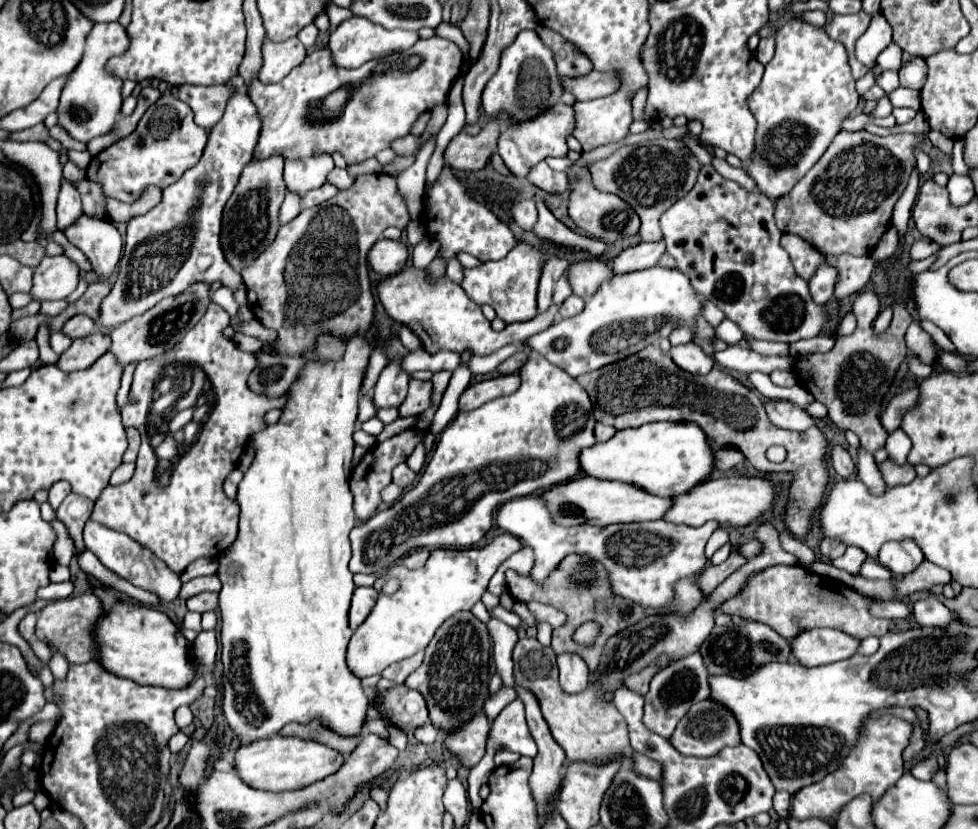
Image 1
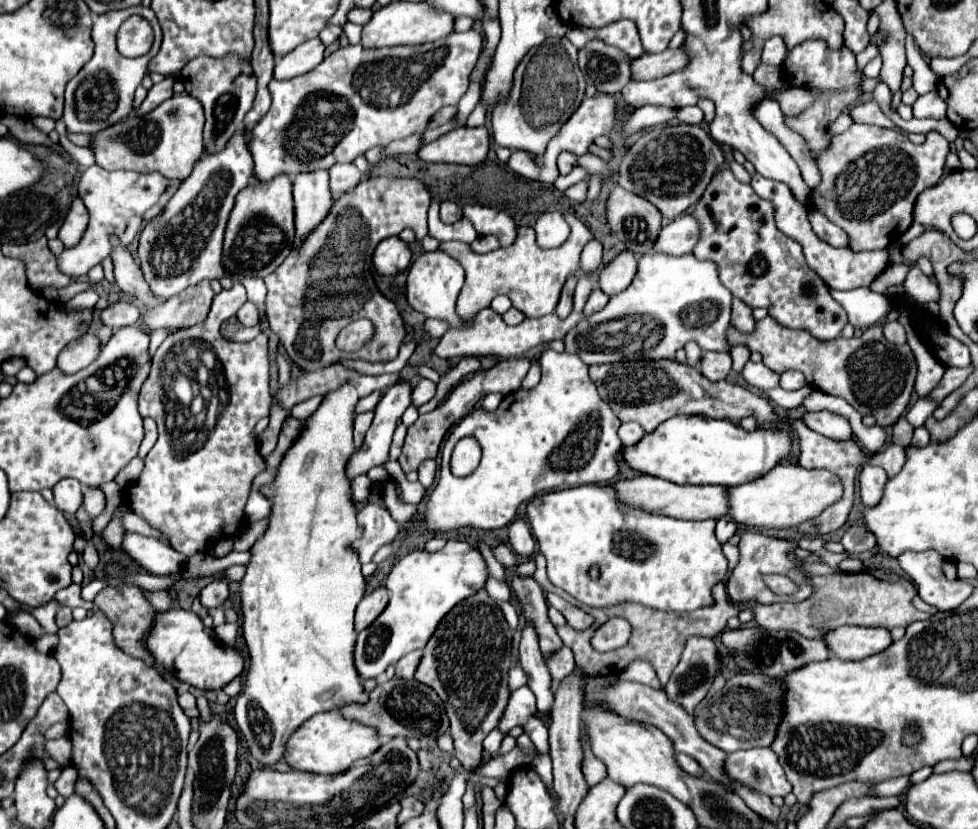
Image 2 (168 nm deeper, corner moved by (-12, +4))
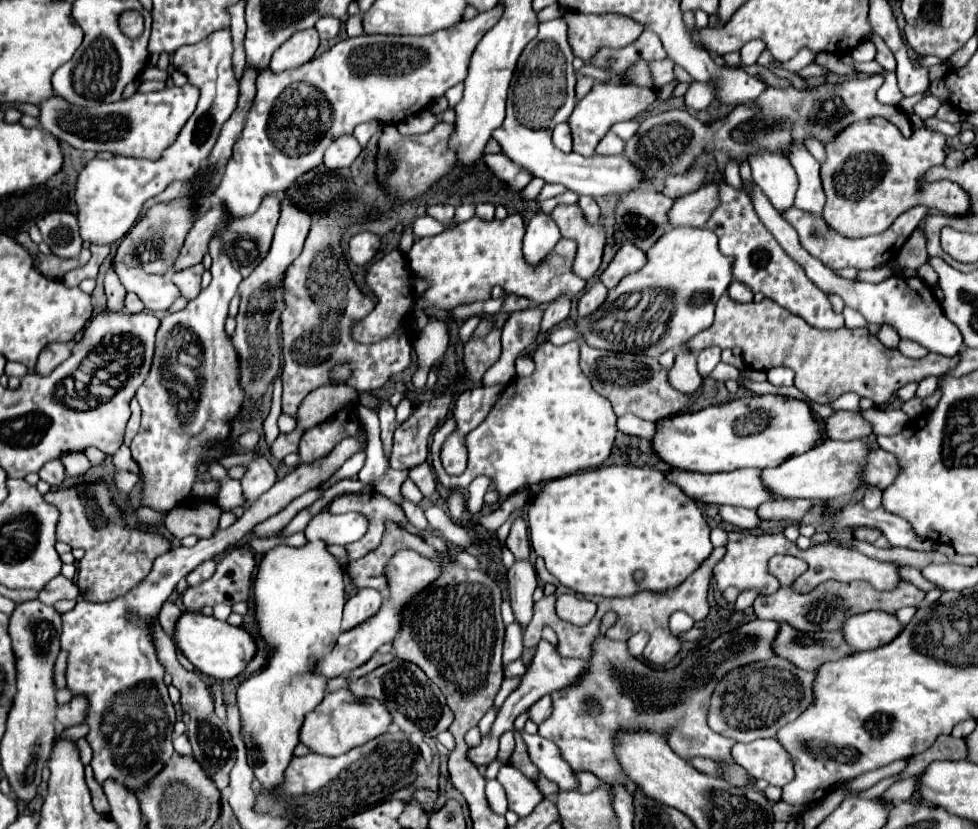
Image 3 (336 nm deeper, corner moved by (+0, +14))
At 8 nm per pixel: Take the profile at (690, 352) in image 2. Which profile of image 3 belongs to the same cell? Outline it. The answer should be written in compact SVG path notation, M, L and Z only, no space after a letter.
M680 349L676 353L676 363L670 369L670 381L676 389L682 389L686 393L694 393L700 383L702 377L696 371L696 355L690 349Z

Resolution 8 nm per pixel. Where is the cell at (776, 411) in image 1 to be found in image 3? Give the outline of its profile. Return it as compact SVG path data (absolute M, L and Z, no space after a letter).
M834 411L824 421L824 433L828 439L834 439L834 441L852 441L852 439L864 439L872 435L872 429L860 417L860 413Z

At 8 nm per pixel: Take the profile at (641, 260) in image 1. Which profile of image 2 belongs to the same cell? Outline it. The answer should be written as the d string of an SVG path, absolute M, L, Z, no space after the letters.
M684 213L662 227L660 237L652 251L664 251L668 255L686 255L696 245L700 225L692 219L692 213Z

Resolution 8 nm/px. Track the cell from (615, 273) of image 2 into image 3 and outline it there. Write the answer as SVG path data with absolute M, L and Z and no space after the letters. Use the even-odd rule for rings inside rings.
M624 243L618 249L618 253L614 255L614 259L610 261L610 265L602 271L600 283L604 283L608 289L612 289L622 277L644 267L644 261L646 261L644 251L636 249L636 245L632 245L632 243ZM638 261L640 261L640 265L638 265Z

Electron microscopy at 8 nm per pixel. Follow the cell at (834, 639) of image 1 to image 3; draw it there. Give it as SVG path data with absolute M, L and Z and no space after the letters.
M868 611L862 615L846 617L840 633L854 651L866 651L892 641L892 637L900 633L900 627L902 623L898 623L894 615L884 611Z

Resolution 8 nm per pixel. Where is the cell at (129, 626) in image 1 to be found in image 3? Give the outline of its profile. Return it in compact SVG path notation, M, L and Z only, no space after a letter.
M184 611L174 625L174 645L182 651L182 655L204 675L212 679L232 679L244 671L246 663L254 657L256 643L250 633L240 627L232 627L226 621L218 621L214 617L206 617L198 611Z

